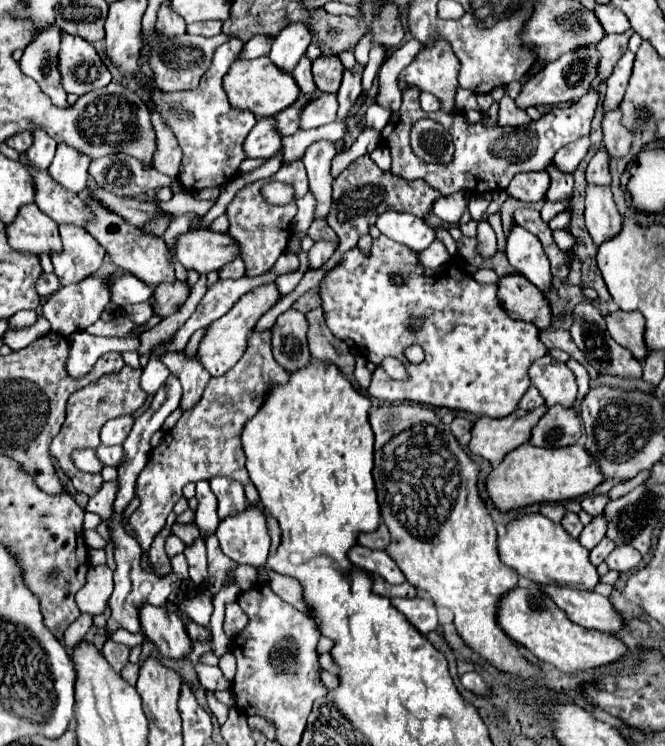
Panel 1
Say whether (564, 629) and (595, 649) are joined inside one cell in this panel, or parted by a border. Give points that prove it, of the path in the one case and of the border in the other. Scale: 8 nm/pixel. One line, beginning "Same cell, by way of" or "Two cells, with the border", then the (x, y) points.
Same cell, by way of (581, 648)

